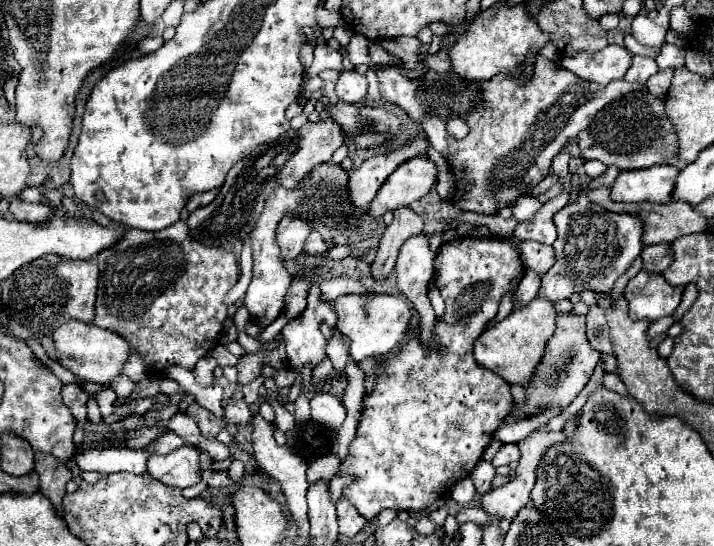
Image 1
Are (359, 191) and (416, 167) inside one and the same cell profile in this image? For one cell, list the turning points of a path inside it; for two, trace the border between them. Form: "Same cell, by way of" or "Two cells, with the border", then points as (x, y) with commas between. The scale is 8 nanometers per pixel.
Two cells, with the border (364, 216), (372, 200), (377, 196), (378, 190), (386, 181), (386, 178), (400, 164), (403, 164), (410, 158), (426, 155)

